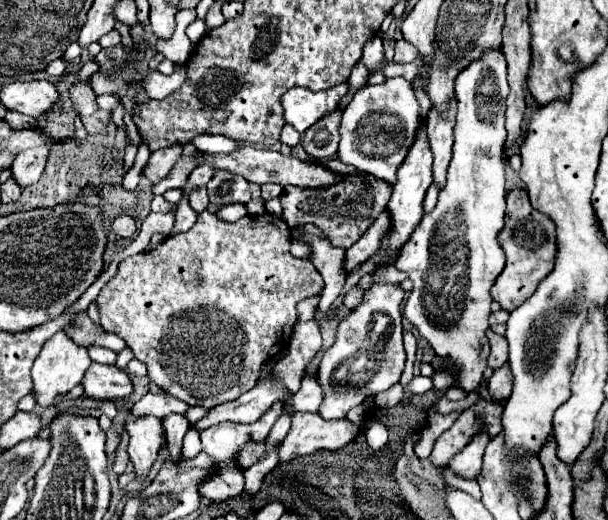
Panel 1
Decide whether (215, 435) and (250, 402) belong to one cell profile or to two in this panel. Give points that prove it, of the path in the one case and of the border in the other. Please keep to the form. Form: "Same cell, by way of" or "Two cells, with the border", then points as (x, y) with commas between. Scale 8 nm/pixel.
Two cells, with the border (201, 431), (214, 426), (214, 424), (221, 424), (227, 421), (251, 424), (259, 420), (263, 413), (266, 413), (267, 409), (269, 409)

